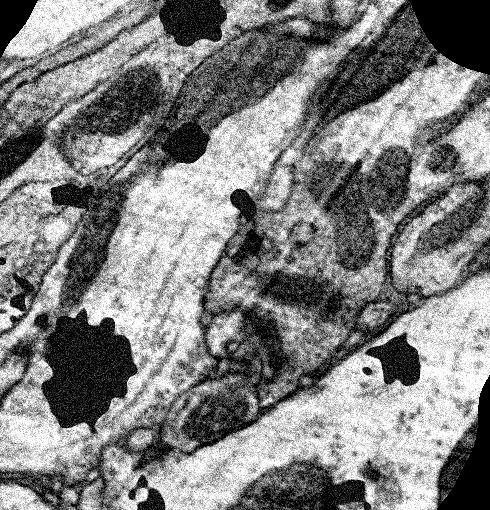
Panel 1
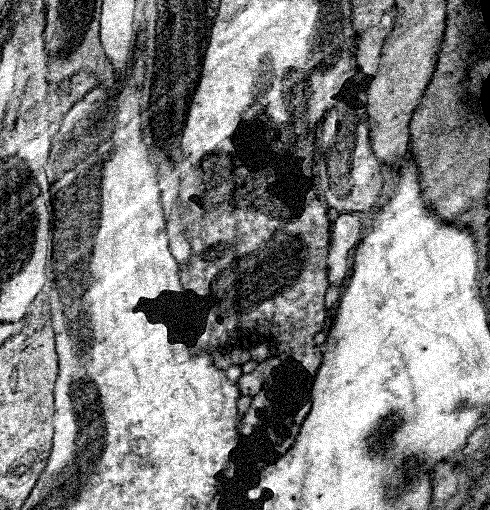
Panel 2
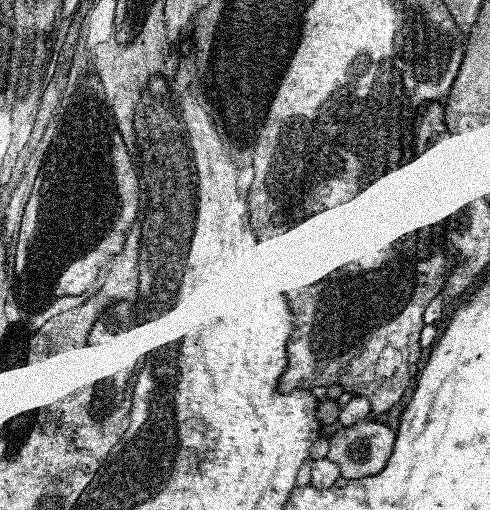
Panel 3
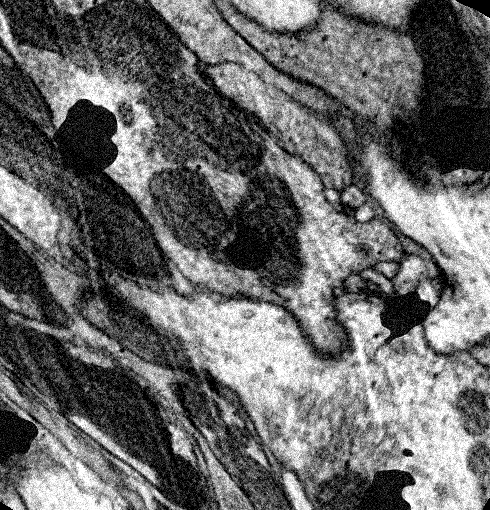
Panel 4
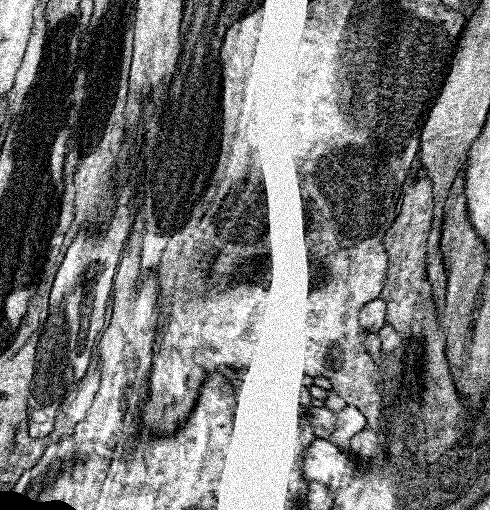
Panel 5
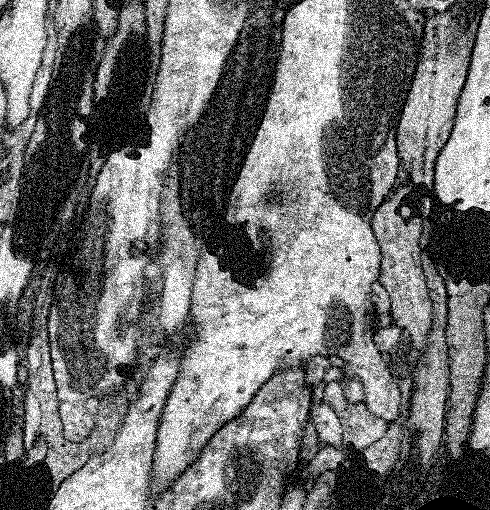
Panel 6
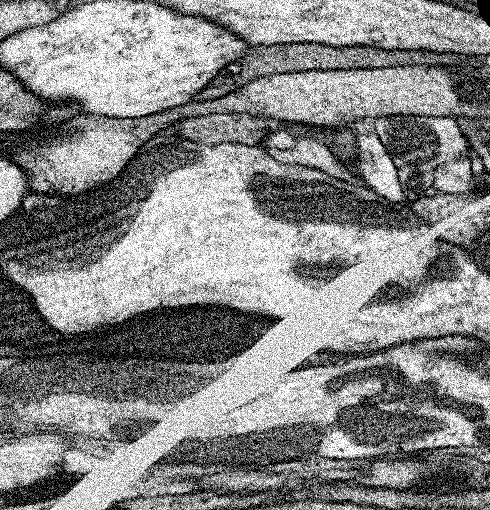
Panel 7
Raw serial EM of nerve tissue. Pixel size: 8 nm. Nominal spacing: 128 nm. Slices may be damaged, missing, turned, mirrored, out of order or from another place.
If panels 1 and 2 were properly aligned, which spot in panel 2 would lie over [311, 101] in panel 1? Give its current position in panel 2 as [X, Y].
[158, 110]

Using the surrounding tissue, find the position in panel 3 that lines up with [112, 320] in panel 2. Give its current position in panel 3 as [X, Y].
[204, 328]

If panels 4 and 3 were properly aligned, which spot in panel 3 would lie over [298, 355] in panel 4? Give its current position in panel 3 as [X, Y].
[235, 386]

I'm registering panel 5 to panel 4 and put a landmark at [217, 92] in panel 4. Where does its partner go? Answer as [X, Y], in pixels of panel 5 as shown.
[401, 170]

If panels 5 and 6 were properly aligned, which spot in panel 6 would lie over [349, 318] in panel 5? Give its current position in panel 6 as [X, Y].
[359, 292]

